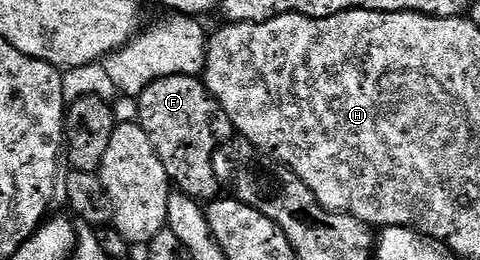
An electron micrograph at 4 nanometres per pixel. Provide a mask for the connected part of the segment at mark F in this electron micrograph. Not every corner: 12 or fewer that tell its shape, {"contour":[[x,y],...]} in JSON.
{"contour":[[188,75],[137,96],[164,171],[199,203],[219,196],[214,152],[234,124]]}

